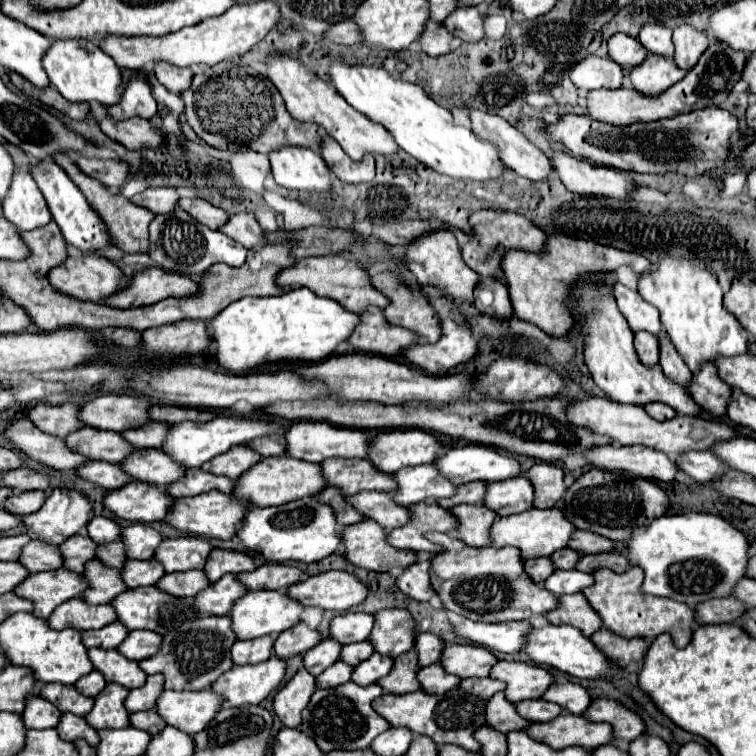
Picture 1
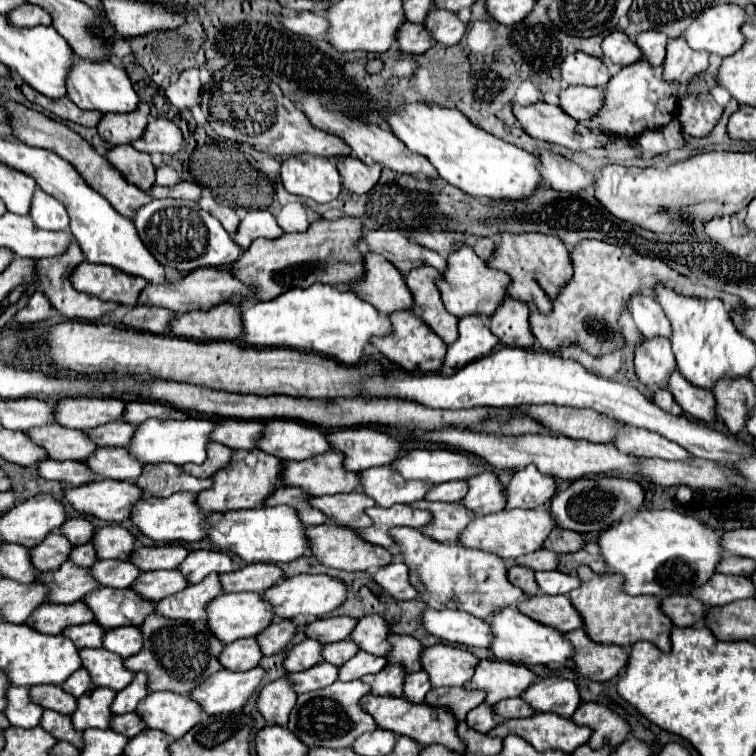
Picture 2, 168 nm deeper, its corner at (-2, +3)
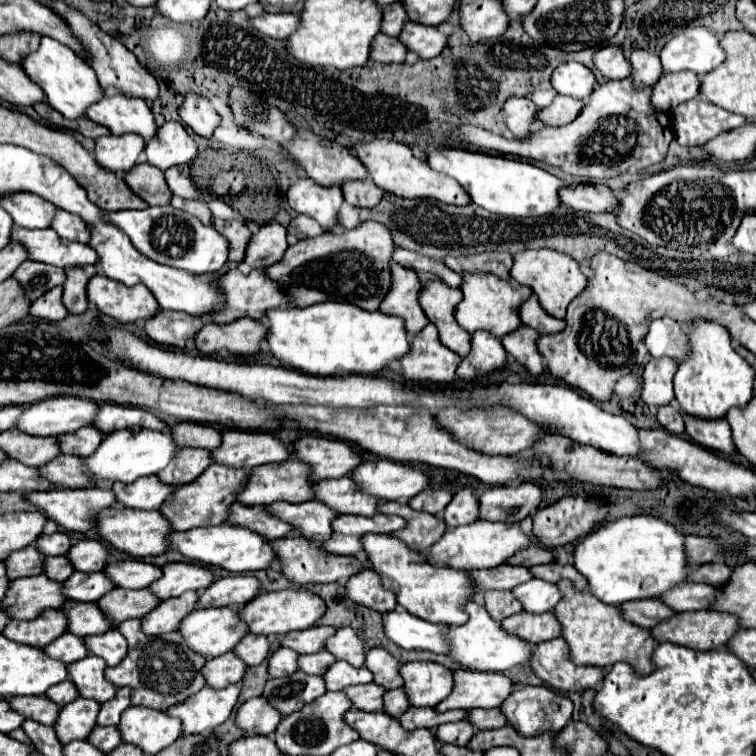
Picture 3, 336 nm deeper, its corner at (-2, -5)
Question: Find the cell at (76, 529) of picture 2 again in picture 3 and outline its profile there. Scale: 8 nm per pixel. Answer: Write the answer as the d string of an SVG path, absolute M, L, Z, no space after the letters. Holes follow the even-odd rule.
M53 533L53 535L41 535L37 541L39 549L43 549L45 557L55 557L55 555L65 555L69 551L69 537L65 533Z

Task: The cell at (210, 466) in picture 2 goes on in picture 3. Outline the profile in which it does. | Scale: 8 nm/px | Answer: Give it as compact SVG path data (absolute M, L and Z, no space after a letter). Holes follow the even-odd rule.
M183 447L179 451L179 457L175 457L175 461L171 461L171 465L163 469L163 473L157 473L157 477L167 485L183 485L195 481L209 465L211 457L207 449Z

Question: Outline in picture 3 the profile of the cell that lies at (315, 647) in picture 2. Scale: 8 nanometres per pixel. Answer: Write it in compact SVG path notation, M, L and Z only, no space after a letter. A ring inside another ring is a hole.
M277 649L269 657L269 675L271 677L289 677L291 673L297 671L297 653L291 649Z

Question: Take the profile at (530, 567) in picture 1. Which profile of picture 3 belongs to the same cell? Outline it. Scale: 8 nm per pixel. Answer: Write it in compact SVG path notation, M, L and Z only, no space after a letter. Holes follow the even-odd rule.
M485 591L485 609L495 617L495 621L503 621L505 617L523 611L511 591Z

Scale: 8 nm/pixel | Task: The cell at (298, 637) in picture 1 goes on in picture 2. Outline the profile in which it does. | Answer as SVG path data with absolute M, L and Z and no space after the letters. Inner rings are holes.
M283 619L279 623L273 621L265 631L261 631L257 635L257 641L265 655L275 655L283 651L293 637L295 637L295 625L289 619Z

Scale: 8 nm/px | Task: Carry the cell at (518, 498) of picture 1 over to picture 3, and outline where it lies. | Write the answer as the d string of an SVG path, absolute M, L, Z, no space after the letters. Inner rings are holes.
M463 489L459 491L451 503L447 505L447 509L443 511L441 519L449 525L449 527L459 527L459 525L469 525L475 521L475 517L479 515L479 501L477 495L471 489Z

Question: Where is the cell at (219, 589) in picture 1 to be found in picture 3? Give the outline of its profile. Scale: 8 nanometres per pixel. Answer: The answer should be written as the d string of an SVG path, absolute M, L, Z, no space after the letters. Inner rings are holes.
M187 591L179 597L161 601L151 613L147 613L141 619L143 633L149 633L151 637L157 637L161 633L177 631L183 617L187 617L193 609L197 609L197 593Z

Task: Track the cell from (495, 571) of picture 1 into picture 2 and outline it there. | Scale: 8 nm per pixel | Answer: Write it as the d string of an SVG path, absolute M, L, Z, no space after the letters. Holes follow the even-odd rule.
M395 527L389 533L403 549L411 583L433 609L457 609L487 619L491 613L497 613L497 609L519 605L519 601L527 599L519 587L507 581L509 567L499 555L457 543L439 543L411 527Z

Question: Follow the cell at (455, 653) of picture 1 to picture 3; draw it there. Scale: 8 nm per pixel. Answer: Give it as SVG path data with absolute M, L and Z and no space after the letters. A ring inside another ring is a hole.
M405 663L399 673L411 707L435 707L453 689L453 671L439 663Z

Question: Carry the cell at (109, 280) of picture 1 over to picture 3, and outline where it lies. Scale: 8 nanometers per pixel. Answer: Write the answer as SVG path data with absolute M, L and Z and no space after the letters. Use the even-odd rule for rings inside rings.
M95 275L87 285L87 297L97 309L119 323L135 323L137 319L151 319L159 311L159 303L145 285L127 287L109 277Z

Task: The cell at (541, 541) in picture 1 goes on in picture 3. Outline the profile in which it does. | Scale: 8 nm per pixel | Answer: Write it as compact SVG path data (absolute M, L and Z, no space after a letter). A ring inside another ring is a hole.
M473 521L471 525L447 529L447 533L443 533L443 537L435 545L431 545L431 551L425 551L423 555L431 565L447 565L451 569L471 571L471 569L497 567L525 545L529 545L529 537L517 525Z

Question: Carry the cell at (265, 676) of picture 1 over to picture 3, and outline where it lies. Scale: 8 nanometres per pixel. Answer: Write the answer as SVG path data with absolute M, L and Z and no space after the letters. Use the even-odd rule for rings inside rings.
M237 685L225 689L203 687L199 693L187 697L187 701L167 709L167 715L181 721L181 735L211 735L217 725L229 719L239 691Z

